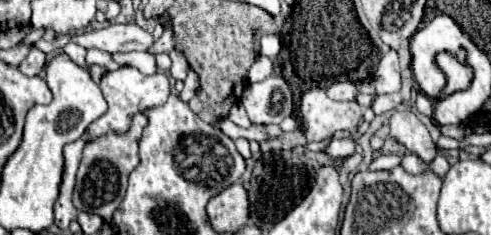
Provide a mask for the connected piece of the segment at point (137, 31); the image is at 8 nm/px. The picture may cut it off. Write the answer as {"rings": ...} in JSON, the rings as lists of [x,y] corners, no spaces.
{"rings":[[[109,24],[99,30],[85,30],[71,34],[71,42],[83,48],[99,48],[109,54],[147,50],[153,44],[153,36],[137,24]]]}

